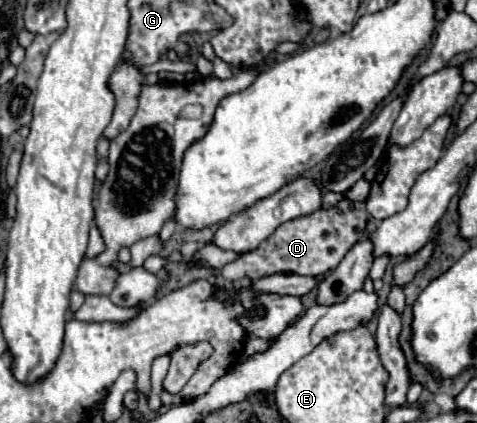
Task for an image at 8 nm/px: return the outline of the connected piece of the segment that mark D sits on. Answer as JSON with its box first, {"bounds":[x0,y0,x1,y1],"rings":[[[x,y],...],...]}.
{"bounds":[221,199,369,281],"rings":[[[341,199],[337,205],[329,209],[317,209],[309,215],[301,215],[291,219],[275,229],[271,237],[267,237],[257,249],[237,255],[235,261],[227,263],[221,269],[221,275],[227,281],[241,281],[245,277],[259,279],[273,273],[299,273],[299,275],[325,275],[335,269],[345,253],[365,237],[365,229],[369,223],[369,213],[365,203]]]}

